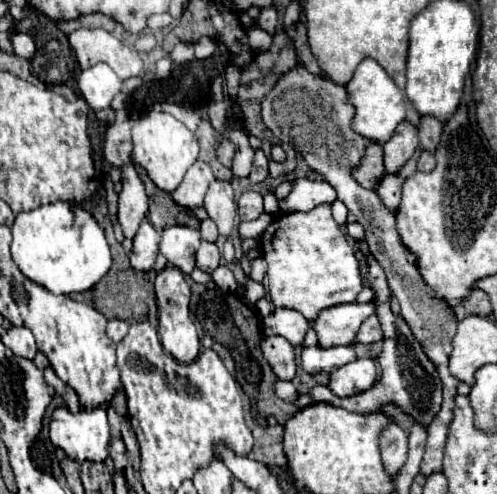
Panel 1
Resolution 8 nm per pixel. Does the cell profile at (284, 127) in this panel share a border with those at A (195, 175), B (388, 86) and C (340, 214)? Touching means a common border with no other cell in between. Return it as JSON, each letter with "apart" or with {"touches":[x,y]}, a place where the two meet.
{"A":"apart","B":{"touches":[353,117]},"C":{"touches":[343,203]}}

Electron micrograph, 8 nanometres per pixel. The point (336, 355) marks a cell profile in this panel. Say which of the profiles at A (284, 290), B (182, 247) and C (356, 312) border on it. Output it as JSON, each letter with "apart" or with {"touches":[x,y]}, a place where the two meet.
{"A":"apart","B":"apart","C":{"touches":[334,345]}}

